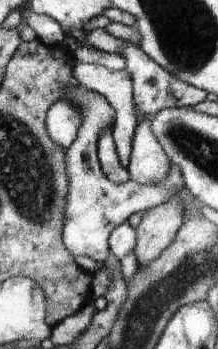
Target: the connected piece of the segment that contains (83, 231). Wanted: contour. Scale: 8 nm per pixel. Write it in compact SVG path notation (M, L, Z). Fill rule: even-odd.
M77 85L67 88L63 98L69 100L73 106L79 106L81 112L81 126L77 130L77 138L65 152L65 170L69 178L69 192L67 202L63 208L65 226L63 226L63 242L67 250L82 265L94 262L105 264L109 258L110 248L108 240L111 232L121 226L130 216L142 213L167 200L178 198L179 190L185 187L183 176L179 168L171 164L167 178L157 184L141 186L135 180L117 184L105 176L98 159L97 140L105 130L112 130L115 111L104 96L98 92Z

